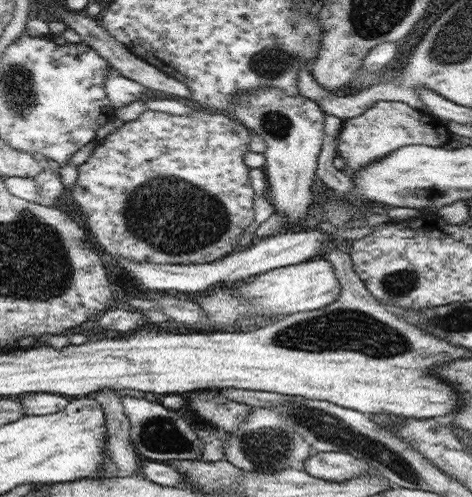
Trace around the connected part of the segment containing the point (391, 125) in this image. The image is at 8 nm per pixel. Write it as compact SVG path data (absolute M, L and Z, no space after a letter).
M395 101L378 102L359 116L346 119L342 122L339 136L337 152L346 162L343 171L351 176L402 146L442 147L452 138L446 122L437 119L429 112L410 108L408 104Z

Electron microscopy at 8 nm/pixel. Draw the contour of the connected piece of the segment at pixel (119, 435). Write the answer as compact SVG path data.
M112 389L96 391L94 398L102 406L106 414L106 434L108 434L108 449L112 461L118 467L119 476L127 477L138 474L138 452L132 444L128 417L122 407L122 397L112 393Z

